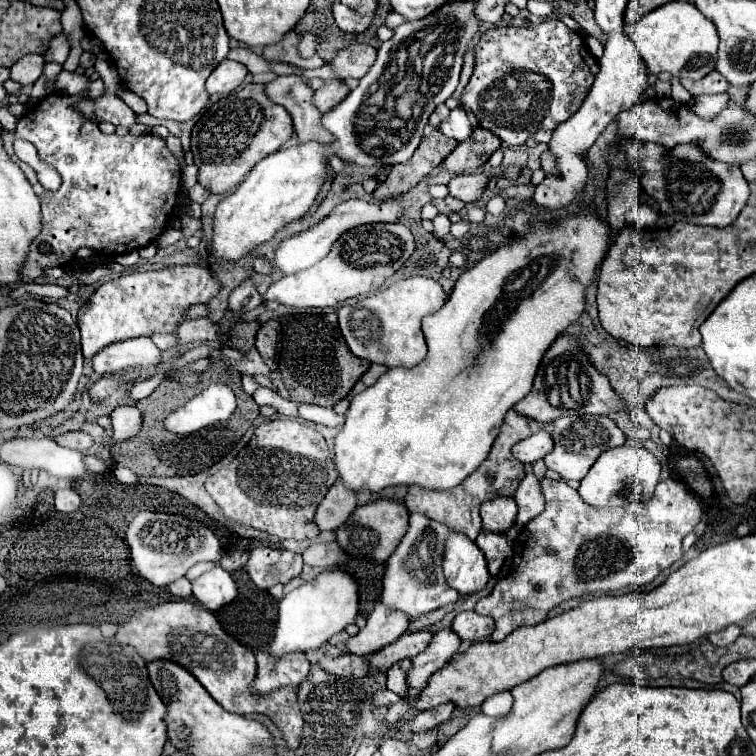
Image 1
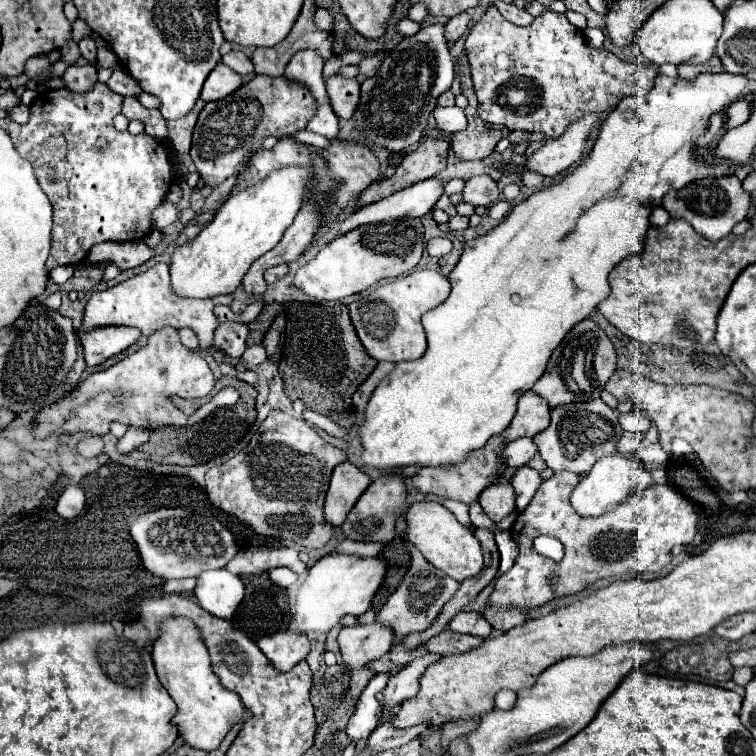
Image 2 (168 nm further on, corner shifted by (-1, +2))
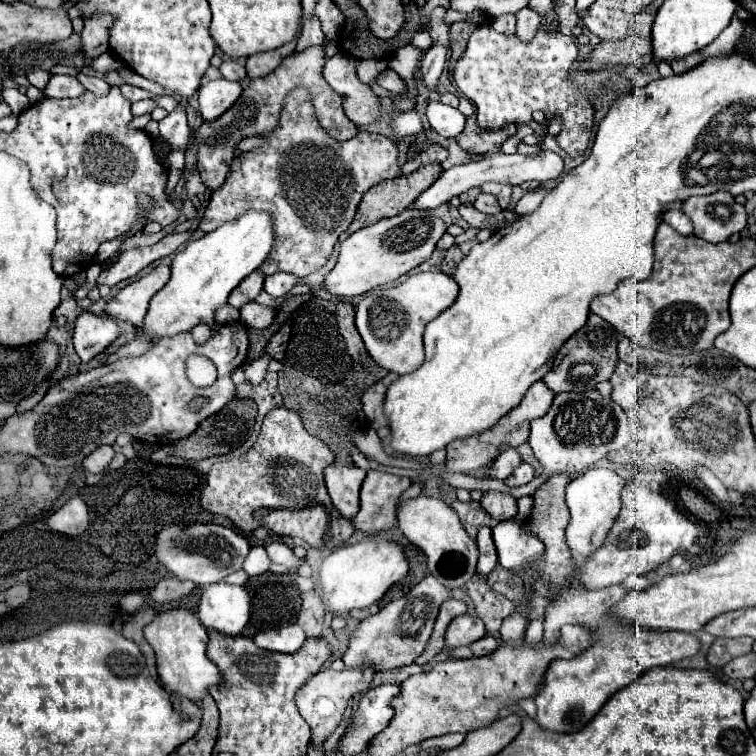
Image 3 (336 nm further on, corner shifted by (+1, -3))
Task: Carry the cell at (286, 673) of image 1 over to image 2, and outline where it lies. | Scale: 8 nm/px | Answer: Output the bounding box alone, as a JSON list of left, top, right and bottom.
[257,630,309,672]

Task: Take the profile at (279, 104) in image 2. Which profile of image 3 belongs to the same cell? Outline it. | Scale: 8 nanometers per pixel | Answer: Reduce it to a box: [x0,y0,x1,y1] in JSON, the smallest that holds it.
[195,47,357,191]

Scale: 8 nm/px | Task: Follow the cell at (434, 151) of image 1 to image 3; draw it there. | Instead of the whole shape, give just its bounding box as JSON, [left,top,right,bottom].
[349,163,441,233]

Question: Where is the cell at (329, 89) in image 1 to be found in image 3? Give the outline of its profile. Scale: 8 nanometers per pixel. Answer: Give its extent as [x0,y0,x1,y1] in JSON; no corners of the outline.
[323,53,379,125]

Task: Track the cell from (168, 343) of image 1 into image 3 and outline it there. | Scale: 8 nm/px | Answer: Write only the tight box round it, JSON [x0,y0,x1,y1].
[191,325,211,343]

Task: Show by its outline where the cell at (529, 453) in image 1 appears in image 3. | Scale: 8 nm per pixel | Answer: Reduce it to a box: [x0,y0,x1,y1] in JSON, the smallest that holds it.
[487,447,523,479]

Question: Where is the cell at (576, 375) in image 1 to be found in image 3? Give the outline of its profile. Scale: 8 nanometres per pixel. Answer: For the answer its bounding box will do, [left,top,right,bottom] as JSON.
[543,313,619,395]

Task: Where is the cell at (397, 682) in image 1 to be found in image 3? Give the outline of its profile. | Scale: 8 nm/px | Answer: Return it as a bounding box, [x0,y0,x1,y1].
[477,527,497,577]

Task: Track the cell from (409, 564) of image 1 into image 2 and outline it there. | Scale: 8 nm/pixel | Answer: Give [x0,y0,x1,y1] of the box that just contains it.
[377,546,459,640]

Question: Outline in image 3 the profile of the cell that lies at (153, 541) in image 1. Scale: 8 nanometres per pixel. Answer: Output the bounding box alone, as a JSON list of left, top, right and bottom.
[155,523,249,587]

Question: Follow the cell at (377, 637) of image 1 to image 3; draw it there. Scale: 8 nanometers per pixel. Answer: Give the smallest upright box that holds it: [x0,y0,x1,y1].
[297,665,375,747]

